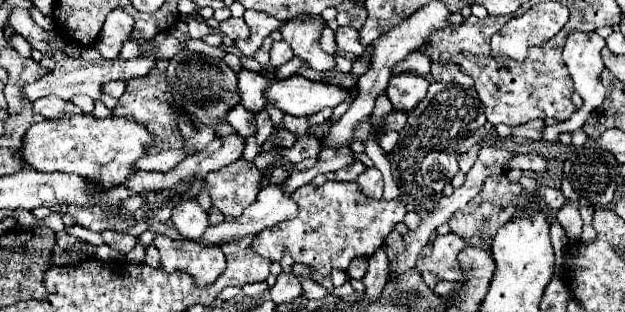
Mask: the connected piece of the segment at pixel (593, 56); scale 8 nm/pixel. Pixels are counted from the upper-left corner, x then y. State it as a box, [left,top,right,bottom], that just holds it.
[542,32,606,140]

